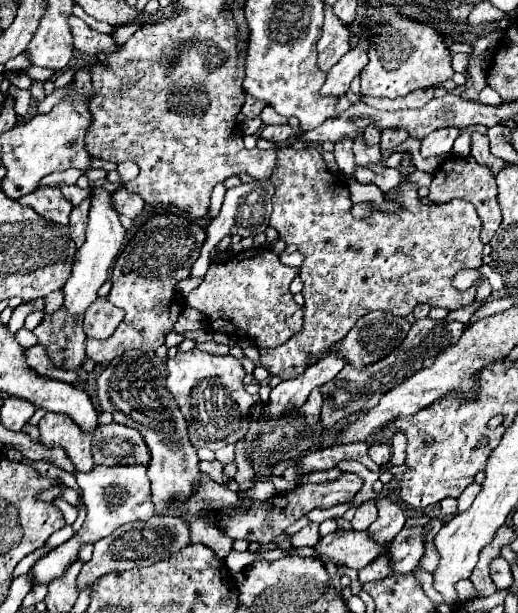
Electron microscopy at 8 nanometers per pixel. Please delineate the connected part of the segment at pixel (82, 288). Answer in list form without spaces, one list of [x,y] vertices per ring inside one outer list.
[[[102,186],[92,188],[92,204],[90,204],[90,216],[88,216],[88,228],[86,228],[86,242],[78,248],[70,278],[64,286],[64,304],[62,306],[72,316],[84,316],[88,306],[92,306],[92,302],[98,298],[98,288],[108,280],[110,264],[116,260],[116,256],[120,254],[120,248],[124,244],[126,230],[120,224],[120,216],[114,208],[112,196],[114,194]]]

